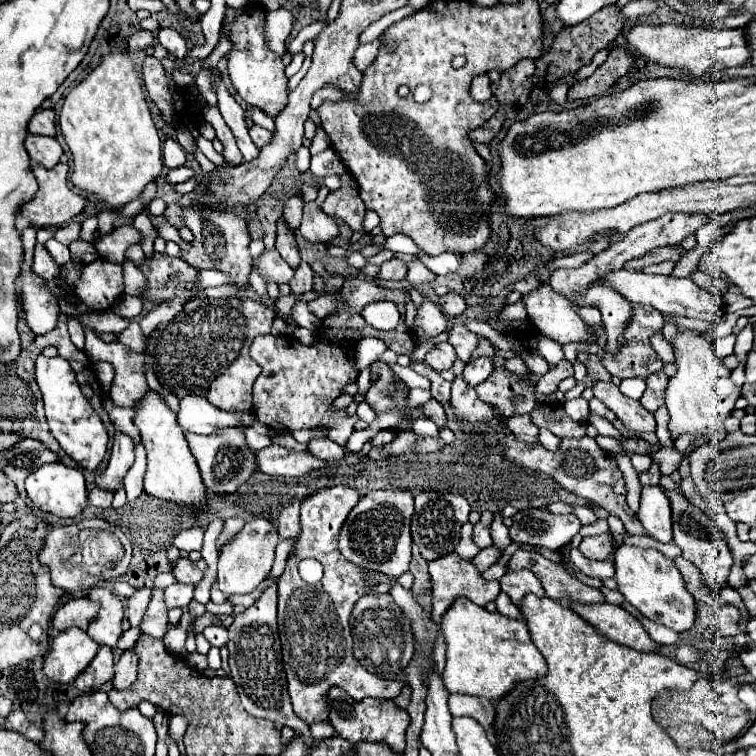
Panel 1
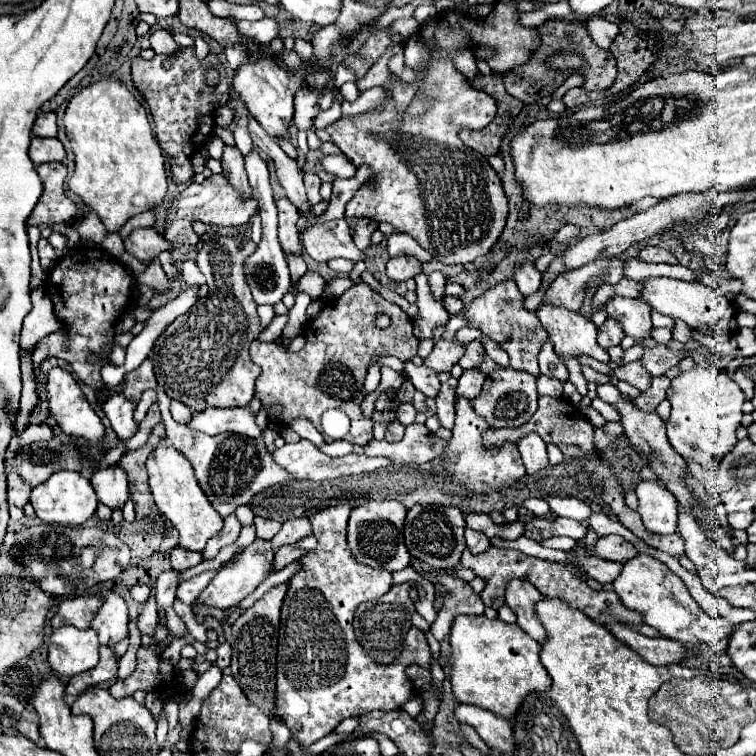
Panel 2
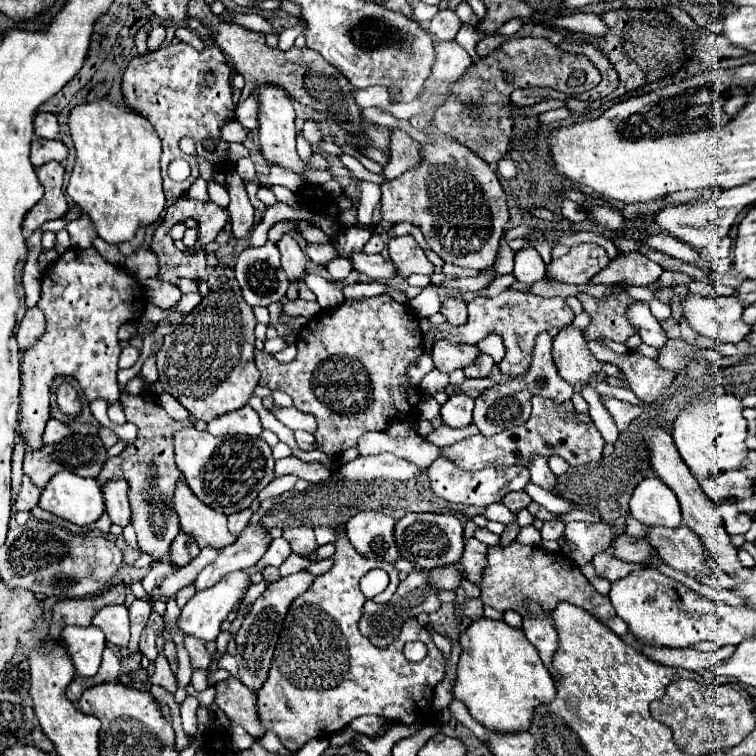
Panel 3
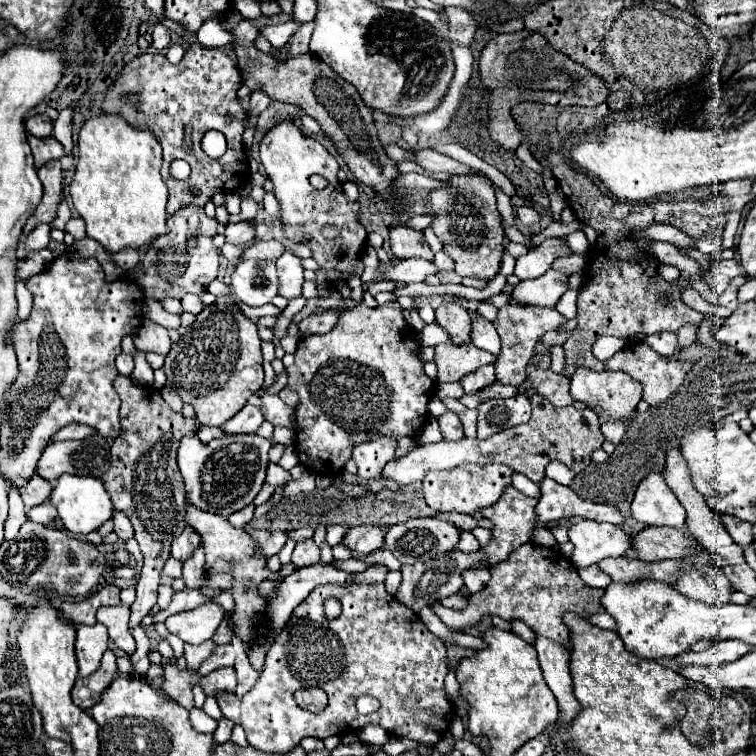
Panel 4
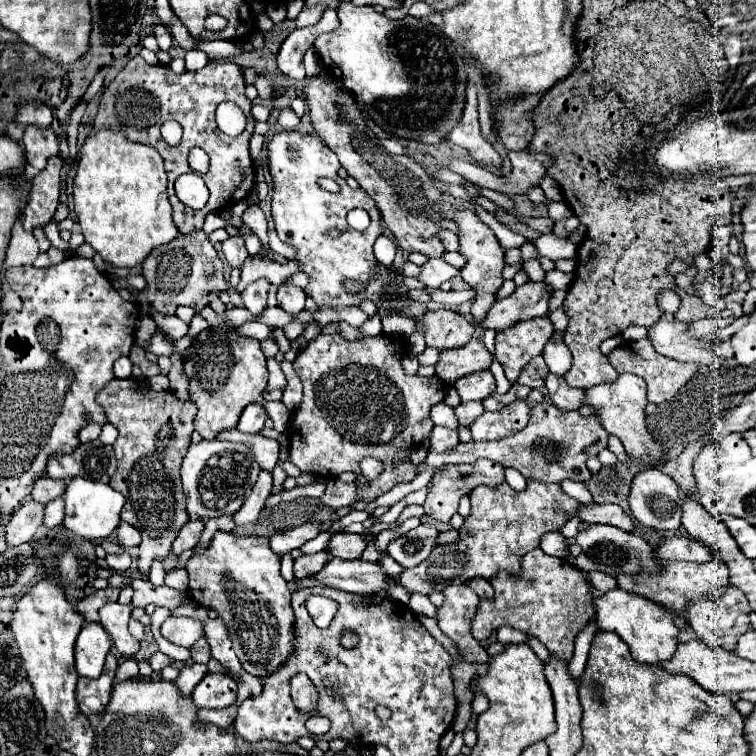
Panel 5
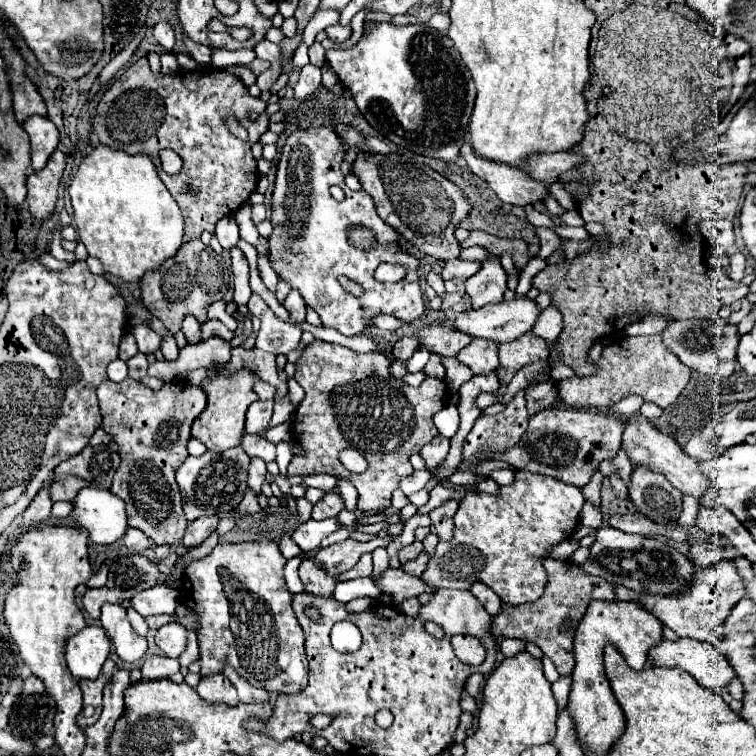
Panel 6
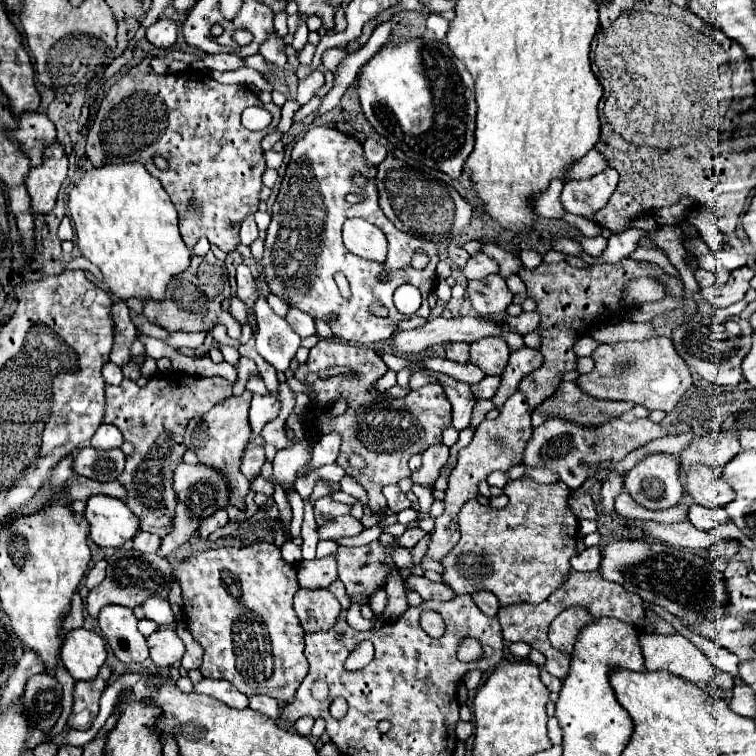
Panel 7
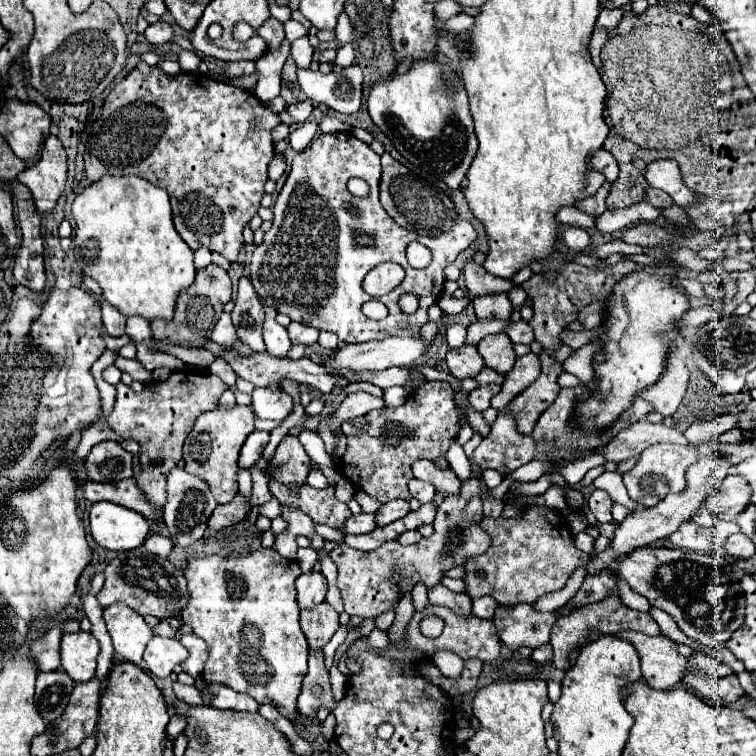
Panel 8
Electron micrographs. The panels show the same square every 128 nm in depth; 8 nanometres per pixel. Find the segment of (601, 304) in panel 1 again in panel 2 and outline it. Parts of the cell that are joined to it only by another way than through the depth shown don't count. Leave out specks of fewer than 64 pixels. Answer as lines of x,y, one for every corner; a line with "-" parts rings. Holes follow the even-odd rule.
614,296
606,302
608,308
608,316
616,318
624,332
636,340
646,340
652,338
652,308
648,302
644,300
632,300
632,298
622,298
622,296

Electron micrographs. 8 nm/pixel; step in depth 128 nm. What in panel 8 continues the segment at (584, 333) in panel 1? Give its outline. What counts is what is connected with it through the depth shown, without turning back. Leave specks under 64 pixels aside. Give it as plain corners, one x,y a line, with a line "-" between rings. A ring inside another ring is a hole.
728,476
712,496
706,498
704,506
722,520
736,520
736,516
750,504
750,486
744,478

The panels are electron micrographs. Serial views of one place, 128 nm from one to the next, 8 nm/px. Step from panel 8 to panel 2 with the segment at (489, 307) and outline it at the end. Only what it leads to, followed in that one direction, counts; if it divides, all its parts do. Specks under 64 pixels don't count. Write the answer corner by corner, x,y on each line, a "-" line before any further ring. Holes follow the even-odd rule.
428,56
426,66
424,66
424,70
422,70
422,74
418,76
416,82
418,82
418,90
422,90
422,92
426,92
428,96
434,98
432,108
430,108
426,114
422,114
420,118
412,118
412,116
406,112
406,114
404,114
404,120
400,122
400,120
396,118
394,102
392,102
390,96
388,96
388,102
386,102
386,106
384,106
382,112
378,110
378,112
372,112
372,114
360,114
360,116
340,118
338,122
334,122
334,124
330,124
330,126
326,128
326,132
332,136
334,144
344,152
344,156
346,156
354,166
368,164
368,166
376,172
376,178
372,178
370,182
366,182
366,184
354,194
354,198
346,204
344,218
346,218
346,220
352,220
352,218
372,218
372,220
378,220
378,222
390,222
390,224
396,226
400,232
410,234
410,236
412,236
422,248
426,248
438,262
442,262
442,264
472,264
472,262
476,262
478,258
484,258
484,256
492,250
492,246
494,246
494,242
498,240
498,236
502,234
504,224
506,224
506,216
508,216
508,198
506,198
506,194
504,194
504,190
502,190
500,178
496,176
496,172
492,170
492,166
488,164
488,160
486,160
484,156
480,156
476,150
464,146
464,142
458,138
458,130
460,130
460,128
474,128
474,130
476,130
476,128
488,126
488,124
494,120
494,116
496,116
496,102
492,100
492,96
488,96
488,94
484,94
484,92
476,92
476,90
470,86
470,82
468,82
460,72
456,72
456,68
454,68
454,64
452,64
450,60
432,60
432,58
-
482,336
480,342
482,342
486,354
488,354
496,364
500,364
500,366
508,366
508,354
500,348
500,344
496,344
496,342
494,342
492,338
488,338
488,336

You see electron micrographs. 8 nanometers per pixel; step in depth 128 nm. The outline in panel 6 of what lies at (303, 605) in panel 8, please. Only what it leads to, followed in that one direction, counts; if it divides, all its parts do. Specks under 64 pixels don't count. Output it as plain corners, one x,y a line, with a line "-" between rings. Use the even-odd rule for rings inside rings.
386,536
383,538
374,538
370,542
356,542
356,540
342,540
338,544
332,544
328,548
320,548
314,556
314,562
326,570
330,576
338,576
346,570
350,570
362,554
366,552
374,552
376,548
386,548
388,544
394,539
393,536
-
414,542
414,544
403,547
399,551
399,562
403,565
411,560
416,560
422,554
422,550
424,550
422,542

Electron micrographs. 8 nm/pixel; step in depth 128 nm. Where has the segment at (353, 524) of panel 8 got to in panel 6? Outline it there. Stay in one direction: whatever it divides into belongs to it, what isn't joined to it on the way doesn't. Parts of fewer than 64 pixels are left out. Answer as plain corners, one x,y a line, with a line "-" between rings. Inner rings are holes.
328,518
328,520
320,520
320,522
308,520
292,534
292,540
302,548
302,552
310,552
310,550
316,550
326,536
330,536
332,532
336,532
340,528
342,528
342,524
338,522
338,518

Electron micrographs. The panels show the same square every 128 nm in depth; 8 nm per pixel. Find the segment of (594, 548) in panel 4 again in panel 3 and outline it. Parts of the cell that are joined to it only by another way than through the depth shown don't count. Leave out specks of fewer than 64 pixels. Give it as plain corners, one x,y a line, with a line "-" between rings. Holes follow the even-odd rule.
568,522
566,524
566,540
570,540
576,546
576,550
574,550
574,562
580,564
580,566
592,562
592,558
596,554
606,552
612,546
614,538
616,536
614,536
612,528
606,522
598,522
598,524
592,524
592,522

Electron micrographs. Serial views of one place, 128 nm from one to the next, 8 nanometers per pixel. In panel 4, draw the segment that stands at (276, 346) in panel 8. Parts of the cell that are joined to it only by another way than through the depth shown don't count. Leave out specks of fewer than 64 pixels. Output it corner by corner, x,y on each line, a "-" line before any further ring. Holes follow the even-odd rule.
242,260
232,274
232,292
248,306
264,306
278,294
276,264
266,260

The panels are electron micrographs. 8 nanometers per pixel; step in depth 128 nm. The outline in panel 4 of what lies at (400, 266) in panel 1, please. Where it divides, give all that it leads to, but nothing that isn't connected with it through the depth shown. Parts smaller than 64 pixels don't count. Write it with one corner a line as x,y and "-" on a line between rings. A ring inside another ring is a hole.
406,224
390,226
390,248
396,258
434,260
434,252
430,250
428,242
424,240
424,234

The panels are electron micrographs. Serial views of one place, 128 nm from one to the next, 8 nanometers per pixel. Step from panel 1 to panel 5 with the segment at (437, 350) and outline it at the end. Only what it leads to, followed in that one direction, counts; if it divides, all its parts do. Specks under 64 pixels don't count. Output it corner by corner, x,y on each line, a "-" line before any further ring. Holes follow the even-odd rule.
474,336
466,346
440,352
440,362
436,364
436,376
444,384
454,384
458,378
474,372
488,370
492,364
492,354
486,350
482,338

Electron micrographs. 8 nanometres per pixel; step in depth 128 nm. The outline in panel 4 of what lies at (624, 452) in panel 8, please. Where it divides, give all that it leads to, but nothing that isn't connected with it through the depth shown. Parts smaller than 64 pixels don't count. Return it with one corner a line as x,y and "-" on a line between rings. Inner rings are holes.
534,394
532,398
532,418
526,424
508,428
496,436
490,436
486,440
480,438
462,438
456,442
438,442
438,444
426,444
418,446
412,450
408,456
400,460
390,460
382,474
390,480
396,480
400,484
416,484
424,480
424,476
430,470
448,470
456,468
466,462
474,464
490,464
490,462
500,462
510,466
516,472
522,472
528,476
532,482
542,482
544,480
544,468
548,462
558,460
564,466
568,466
572,472
582,472
592,460
590,454
602,446
604,436
600,432
600,420
598,416
590,410
576,410
574,406
568,408
554,408
544,396

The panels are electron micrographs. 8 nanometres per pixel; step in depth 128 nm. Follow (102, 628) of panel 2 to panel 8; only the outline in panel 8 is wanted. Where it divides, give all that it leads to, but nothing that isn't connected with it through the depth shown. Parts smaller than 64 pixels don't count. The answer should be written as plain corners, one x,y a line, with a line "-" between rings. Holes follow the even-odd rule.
116,602
104,608
104,620
116,654
128,662
140,664
144,648
154,636
152,628
144,622
144,616
140,616
124,602

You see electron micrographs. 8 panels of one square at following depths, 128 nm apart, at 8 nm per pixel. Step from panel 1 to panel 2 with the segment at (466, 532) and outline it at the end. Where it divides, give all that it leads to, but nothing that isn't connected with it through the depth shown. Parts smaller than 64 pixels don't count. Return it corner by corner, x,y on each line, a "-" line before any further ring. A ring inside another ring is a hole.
490,546
486,552
482,552
478,556
472,556
468,550
464,550
460,564
464,568
474,570
474,574
486,582
486,588
482,590
480,596
482,596
482,602
494,610
498,610
504,604
504,590
506,590
508,582
514,578
520,578
520,580
526,580
532,586
536,586
536,590
542,592
544,598
560,598
560,600
568,602
570,606
588,614
598,624
614,624
614,622
642,624
642,616
632,610
624,610
624,606
620,604
620,598
614,592
592,590
578,574
574,574
568,566
564,566
560,562
548,562
548,560
532,558
518,550
500,550
496,546

